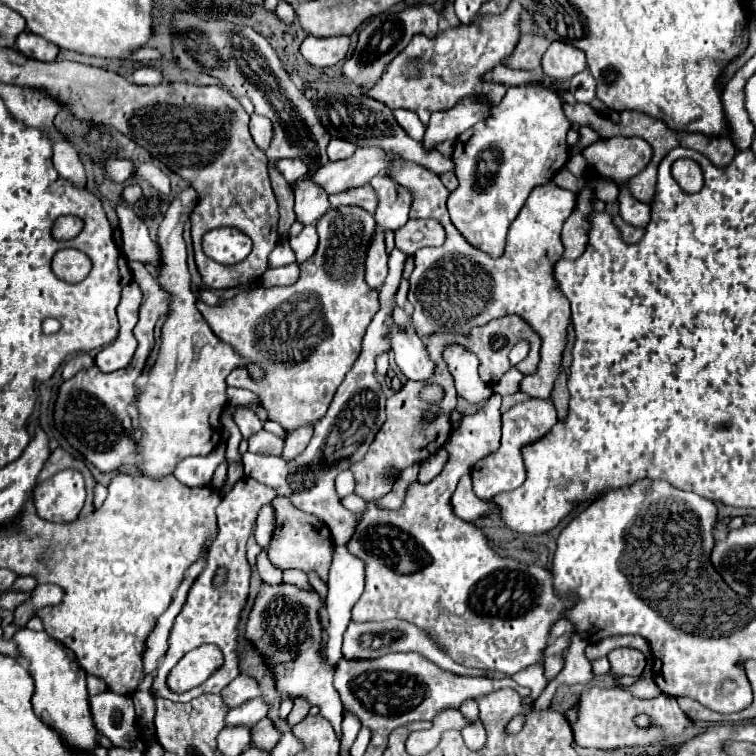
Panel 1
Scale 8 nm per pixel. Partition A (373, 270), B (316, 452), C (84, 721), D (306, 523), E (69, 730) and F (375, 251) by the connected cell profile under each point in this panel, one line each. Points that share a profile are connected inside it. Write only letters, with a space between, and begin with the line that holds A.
A F
B
C E
D

